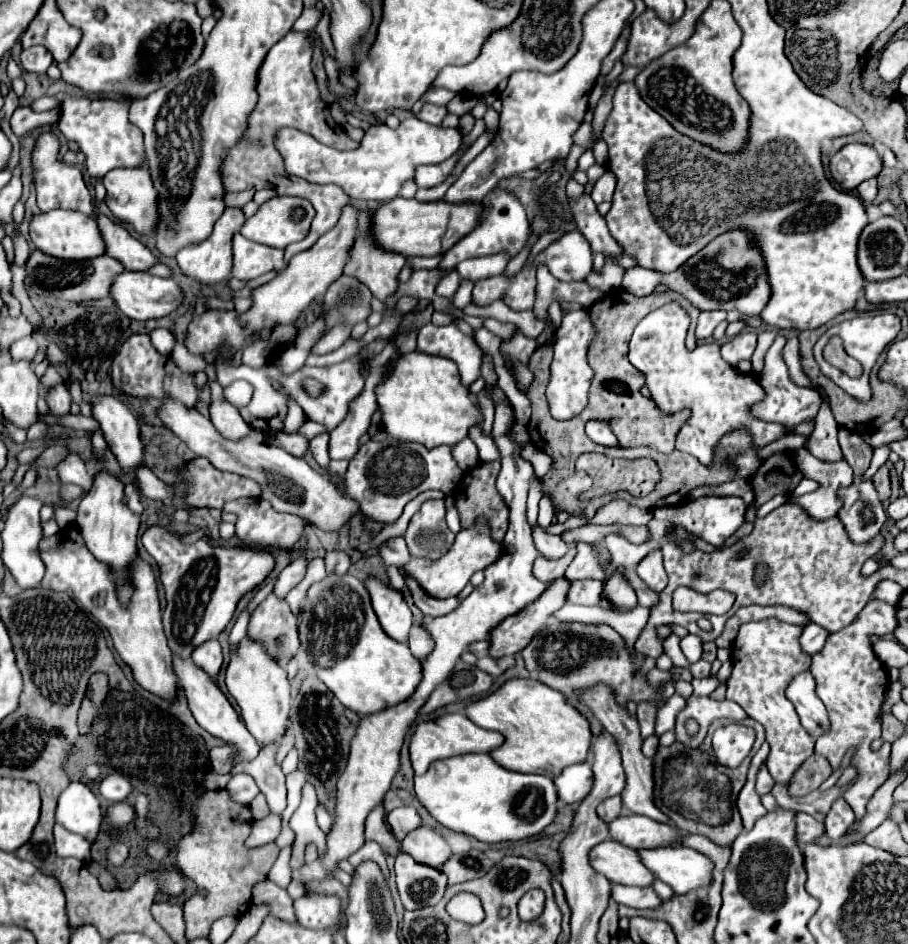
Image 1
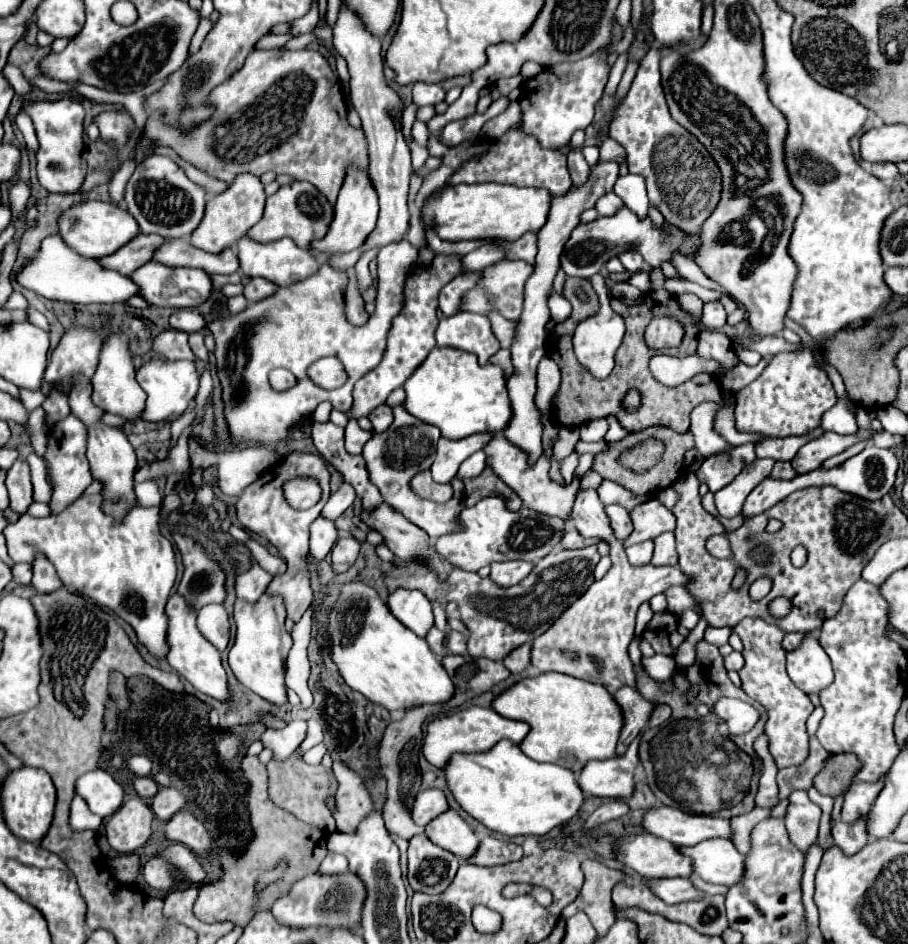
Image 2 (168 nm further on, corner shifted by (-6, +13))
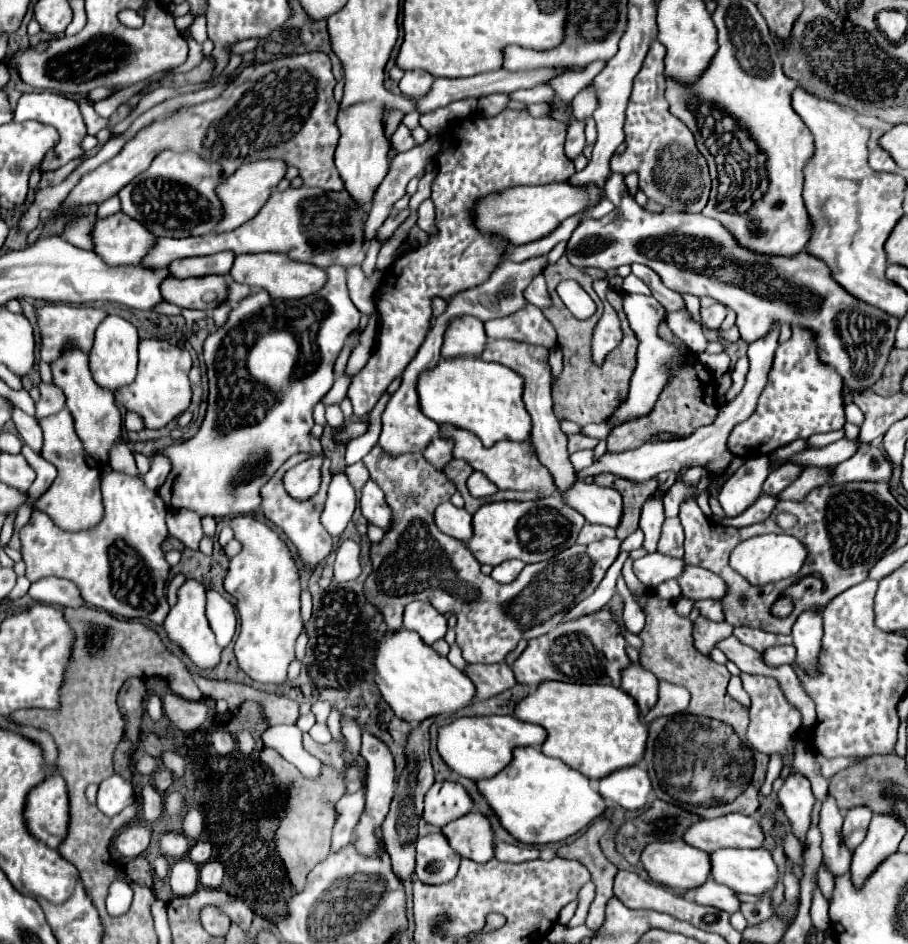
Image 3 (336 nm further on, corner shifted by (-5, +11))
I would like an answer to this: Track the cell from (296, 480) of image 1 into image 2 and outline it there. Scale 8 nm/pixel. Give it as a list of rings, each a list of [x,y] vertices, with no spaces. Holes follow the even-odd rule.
[[[151,359],[137,369],[137,383],[147,393],[145,409],[141,413],[143,421],[159,423],[173,417],[183,415],[185,407],[191,399],[195,399],[199,389],[199,373],[195,371],[193,361],[165,361],[165,359]]]

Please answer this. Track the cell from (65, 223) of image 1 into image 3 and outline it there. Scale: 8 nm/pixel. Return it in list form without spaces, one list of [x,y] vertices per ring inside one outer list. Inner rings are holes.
[[[122,211],[104,219],[96,217],[90,237],[94,253],[106,265],[138,265],[154,245],[154,235]]]

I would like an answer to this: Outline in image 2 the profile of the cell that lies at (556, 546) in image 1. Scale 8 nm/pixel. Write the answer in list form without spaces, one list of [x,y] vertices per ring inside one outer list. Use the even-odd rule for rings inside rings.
[[[495,433],[491,437],[491,441],[483,447],[483,453],[485,453],[487,465],[493,469],[493,473],[523,499],[525,507],[535,509],[539,513],[547,513],[551,517],[563,517],[567,521],[567,513],[571,511],[571,501],[575,499],[579,489],[580,480],[578,478],[574,477],[571,485],[559,485],[557,481],[553,481],[549,477],[551,461],[547,461],[545,455],[541,455],[535,463],[529,463],[529,455],[523,449],[519,449],[517,445],[513,445],[511,441],[507,441],[503,437],[503,433]]]

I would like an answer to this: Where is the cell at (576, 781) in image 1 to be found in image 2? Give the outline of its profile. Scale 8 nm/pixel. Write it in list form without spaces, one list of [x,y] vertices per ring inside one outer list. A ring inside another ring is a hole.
[[[635,739],[627,753],[607,761],[591,761],[579,775],[579,785],[587,795],[609,797],[609,799],[627,799],[633,795],[635,781],[633,773],[639,765],[637,755],[639,739]]]

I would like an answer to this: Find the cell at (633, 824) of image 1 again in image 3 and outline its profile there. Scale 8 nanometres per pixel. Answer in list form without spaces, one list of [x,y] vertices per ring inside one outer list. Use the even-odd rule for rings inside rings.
[[[730,813],[716,819],[702,819],[692,823],[682,839],[702,851],[716,851],[720,847],[750,847],[762,845],[764,835],[756,819],[742,813]]]

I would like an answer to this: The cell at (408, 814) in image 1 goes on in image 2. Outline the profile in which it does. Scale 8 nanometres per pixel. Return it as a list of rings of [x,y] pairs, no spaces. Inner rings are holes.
[[[425,789],[417,795],[413,803],[413,821],[425,827],[431,819],[439,817],[447,809],[449,809],[449,803],[443,789]]]

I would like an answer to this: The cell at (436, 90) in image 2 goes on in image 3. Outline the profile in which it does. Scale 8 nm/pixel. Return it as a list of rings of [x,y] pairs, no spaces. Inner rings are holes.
[[[418,69],[406,71],[406,75],[400,81],[400,91],[410,99],[418,99],[430,91],[432,83],[434,83],[434,77],[426,71],[418,71]]]

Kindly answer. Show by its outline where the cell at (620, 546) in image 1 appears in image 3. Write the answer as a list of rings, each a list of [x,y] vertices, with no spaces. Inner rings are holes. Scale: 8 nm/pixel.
[[[576,483],[562,495],[570,507],[574,507],[586,521],[616,529],[622,521],[622,497],[610,487],[596,483]]]

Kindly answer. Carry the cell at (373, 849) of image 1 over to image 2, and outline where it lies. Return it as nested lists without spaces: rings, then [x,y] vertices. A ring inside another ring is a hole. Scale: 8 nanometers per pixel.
[[[341,761],[333,763],[339,789],[335,795],[335,821],[339,831],[355,831],[357,823],[373,809],[373,801],[365,779],[353,767],[343,765]]]

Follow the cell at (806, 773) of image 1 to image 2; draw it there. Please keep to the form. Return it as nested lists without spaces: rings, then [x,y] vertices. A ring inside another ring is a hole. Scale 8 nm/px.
[[[853,753],[831,755],[825,769],[815,777],[815,789],[829,797],[845,795],[849,785],[855,781],[855,773],[861,763]]]

